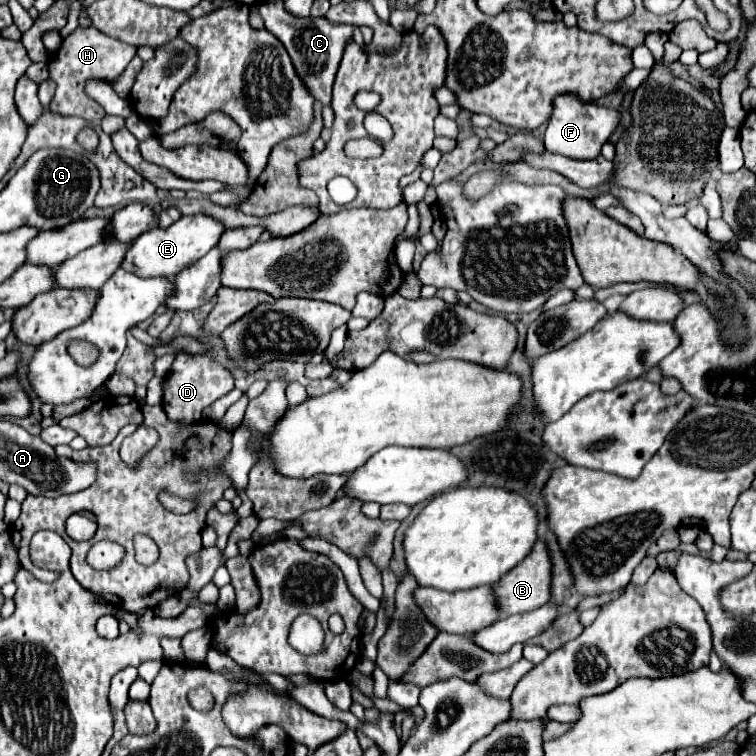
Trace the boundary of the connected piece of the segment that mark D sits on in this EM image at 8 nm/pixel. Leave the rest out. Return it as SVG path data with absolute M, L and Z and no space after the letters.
M178 353L172 363L172 369L164 377L162 407L170 421L192 423L192 421L202 419L204 407L208 407L216 399L228 395L232 389L234 389L234 377L222 363L218 363L210 355L182 355L182 353Z

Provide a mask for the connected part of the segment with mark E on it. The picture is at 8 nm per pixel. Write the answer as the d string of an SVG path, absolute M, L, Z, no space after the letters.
M184 215L168 229L152 229L132 243L128 259L124 259L126 271L138 271L138 275L168 275L174 279L182 269L190 267L194 261L204 257L212 247L218 245L220 235L224 233L224 223L210 215Z

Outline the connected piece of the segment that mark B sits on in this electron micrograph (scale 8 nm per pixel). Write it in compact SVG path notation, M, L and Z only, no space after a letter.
M538 541L534 551L512 571L508 571L498 583L496 583L496 599L500 605L500 611L504 615L514 615L514 613L526 613L534 611L550 601L550 589L552 589L552 561L550 561L550 551L544 541Z

